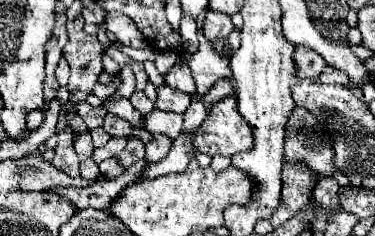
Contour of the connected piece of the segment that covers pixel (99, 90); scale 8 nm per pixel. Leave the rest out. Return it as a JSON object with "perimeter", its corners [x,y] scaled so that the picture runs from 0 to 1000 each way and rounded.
{"perimeter":[[[315,305],[301,335],[299,347],[291,356],[267,356],[256,352],[251,360],[245,390],[272,428],[285,419],[291,407],[296,407],[304,390],[309,390],[323,356],[323,322]]]}

